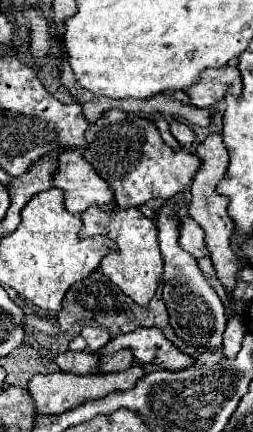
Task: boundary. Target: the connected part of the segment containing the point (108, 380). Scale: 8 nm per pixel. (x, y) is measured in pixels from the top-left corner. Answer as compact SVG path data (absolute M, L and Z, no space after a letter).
M133 364L129 370L117 372L117 374L89 374L89 376L77 376L71 372L55 372L55 374L35 374L29 380L29 394L33 400L33 406L37 414L59 414L65 410L71 410L87 400L103 398L113 390L127 390L133 388L135 382L143 376L143 368Z

